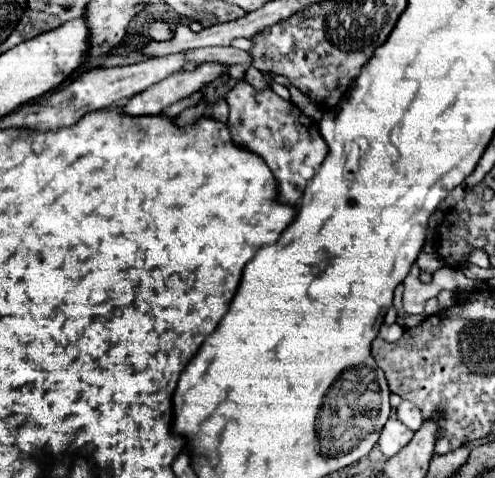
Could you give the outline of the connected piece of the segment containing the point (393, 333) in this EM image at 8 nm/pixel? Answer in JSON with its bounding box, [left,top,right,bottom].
[380,323,402,341]

